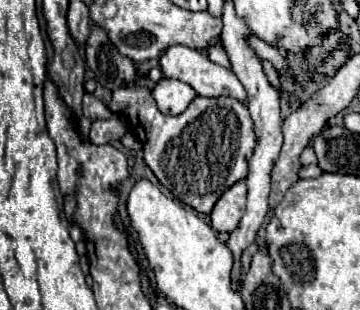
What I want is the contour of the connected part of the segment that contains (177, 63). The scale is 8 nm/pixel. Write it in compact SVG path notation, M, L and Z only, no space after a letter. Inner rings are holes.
M187 46L167 48L167 52L161 56L161 72L167 78L175 78L175 80L189 84L199 96L205 96L205 98L231 96L239 102L247 102L247 92L245 92L243 84L239 82L239 78L229 68L223 68L223 66L211 62L209 56L203 54L201 50L193 50L193 48L187 48Z

